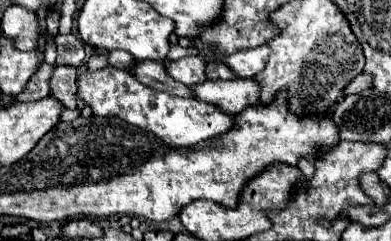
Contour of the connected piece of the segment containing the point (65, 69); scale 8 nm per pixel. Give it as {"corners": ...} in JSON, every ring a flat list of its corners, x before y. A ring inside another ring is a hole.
{"corners":[[55,66,51,74,51,94,61,94,63,106,75,110,77,108,77,98,75,98,75,78,77,78,77,68,73,66]]}

